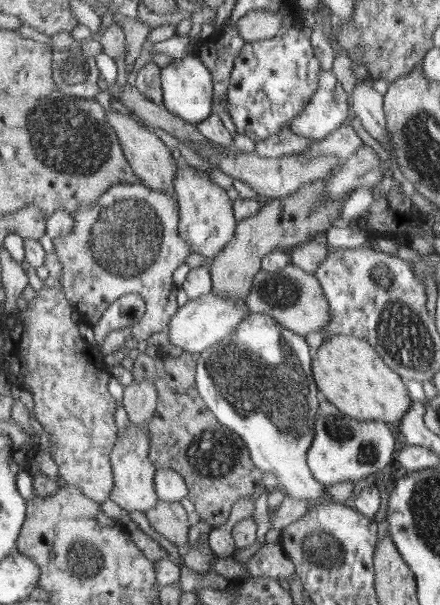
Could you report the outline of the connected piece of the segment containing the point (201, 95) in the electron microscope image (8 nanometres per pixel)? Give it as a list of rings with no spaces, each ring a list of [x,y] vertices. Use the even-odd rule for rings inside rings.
[[[188,55],[174,59],[162,71],[164,106],[176,116],[190,124],[198,124],[212,115],[212,101],[215,100],[215,82],[212,71],[201,58]]]

